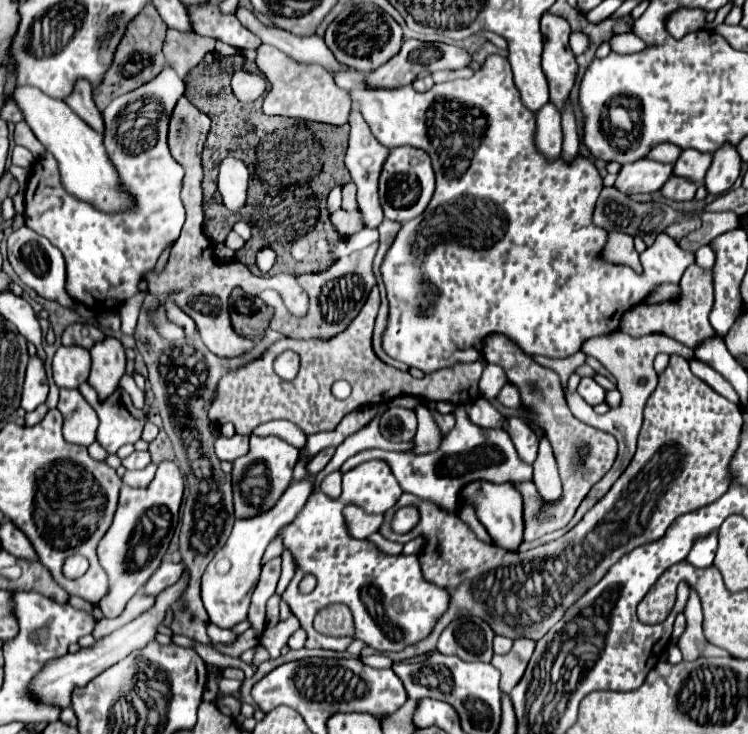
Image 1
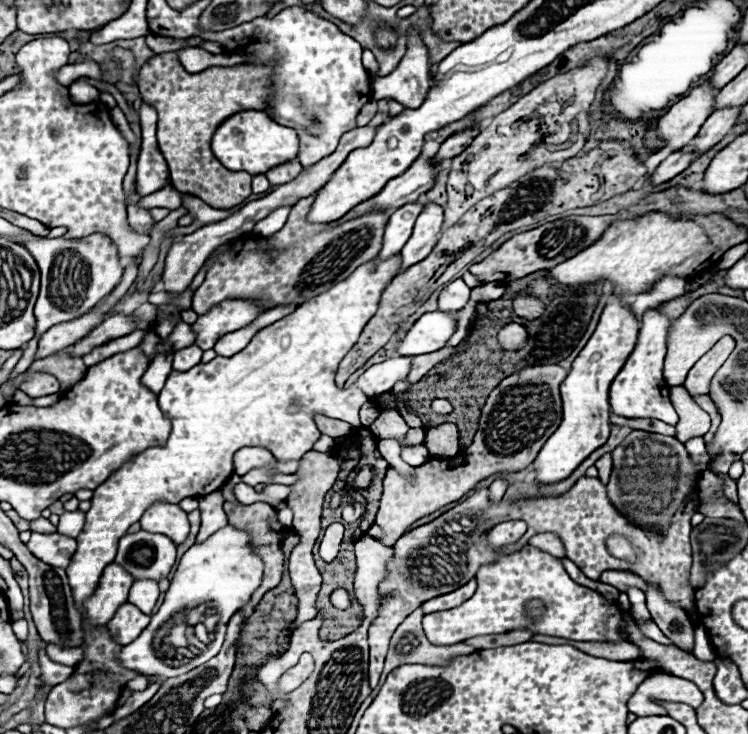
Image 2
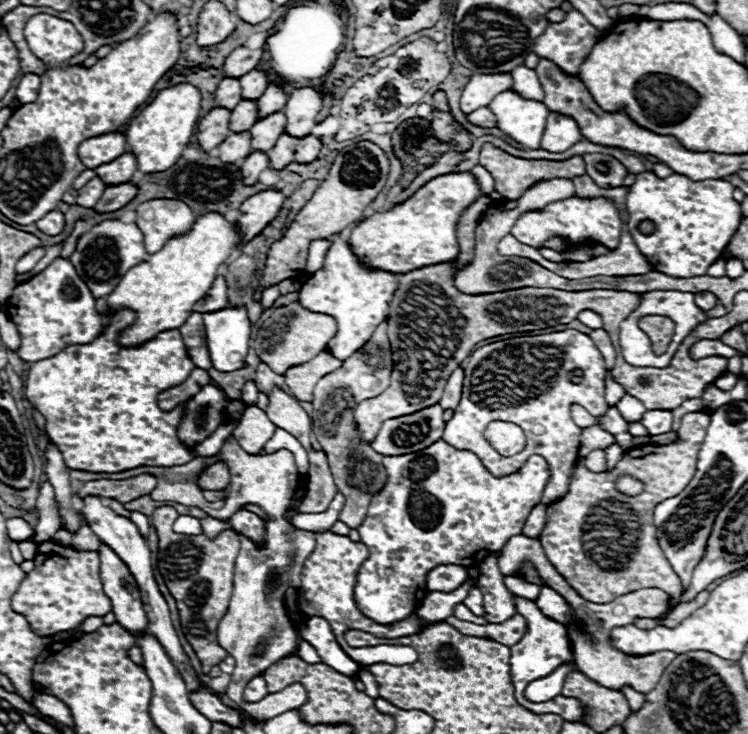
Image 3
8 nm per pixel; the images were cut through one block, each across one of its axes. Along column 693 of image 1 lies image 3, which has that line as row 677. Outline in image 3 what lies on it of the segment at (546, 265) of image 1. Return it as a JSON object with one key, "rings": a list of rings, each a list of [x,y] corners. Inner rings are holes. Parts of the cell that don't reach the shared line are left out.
{"rings":[[[254,676],[254,678],[246,684],[244,692],[246,692],[244,698],[246,698],[248,702],[262,700],[262,698],[268,694],[268,688],[266,688],[266,680],[264,680],[264,676]]]}

